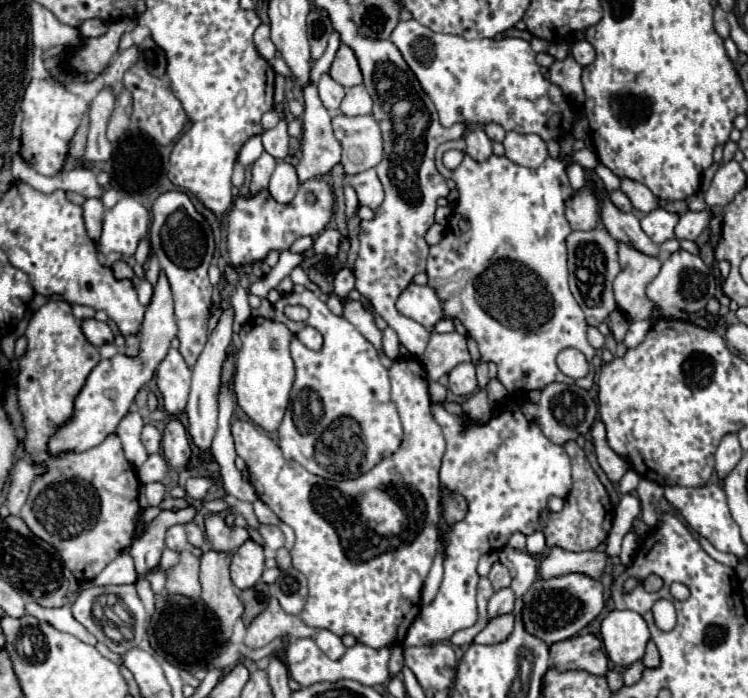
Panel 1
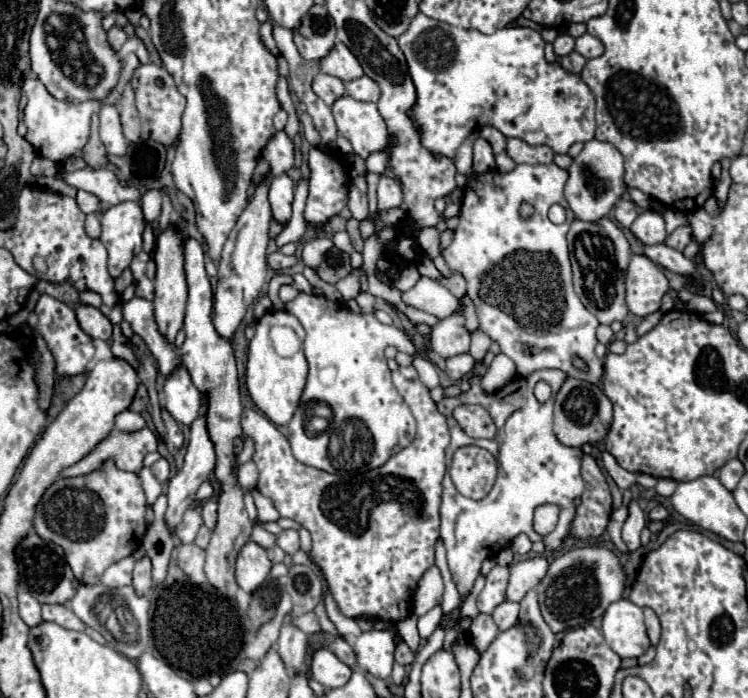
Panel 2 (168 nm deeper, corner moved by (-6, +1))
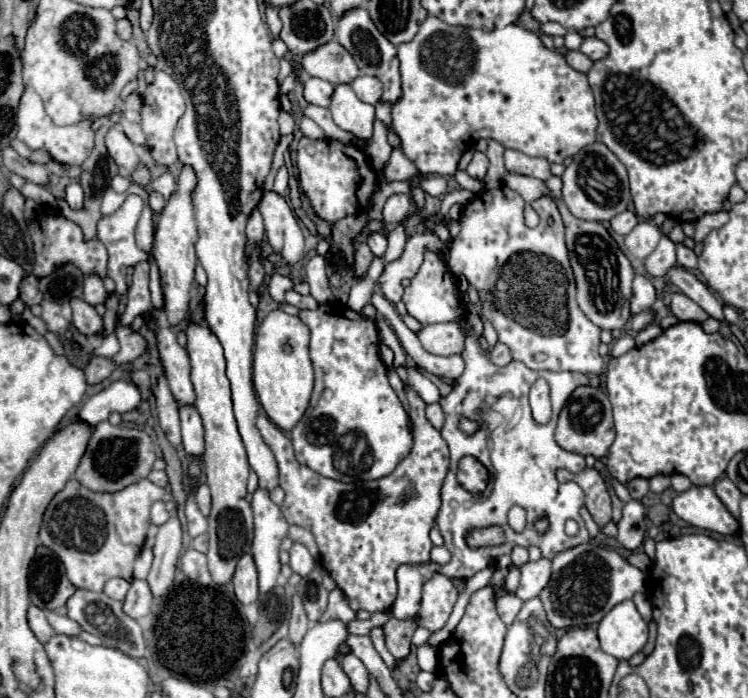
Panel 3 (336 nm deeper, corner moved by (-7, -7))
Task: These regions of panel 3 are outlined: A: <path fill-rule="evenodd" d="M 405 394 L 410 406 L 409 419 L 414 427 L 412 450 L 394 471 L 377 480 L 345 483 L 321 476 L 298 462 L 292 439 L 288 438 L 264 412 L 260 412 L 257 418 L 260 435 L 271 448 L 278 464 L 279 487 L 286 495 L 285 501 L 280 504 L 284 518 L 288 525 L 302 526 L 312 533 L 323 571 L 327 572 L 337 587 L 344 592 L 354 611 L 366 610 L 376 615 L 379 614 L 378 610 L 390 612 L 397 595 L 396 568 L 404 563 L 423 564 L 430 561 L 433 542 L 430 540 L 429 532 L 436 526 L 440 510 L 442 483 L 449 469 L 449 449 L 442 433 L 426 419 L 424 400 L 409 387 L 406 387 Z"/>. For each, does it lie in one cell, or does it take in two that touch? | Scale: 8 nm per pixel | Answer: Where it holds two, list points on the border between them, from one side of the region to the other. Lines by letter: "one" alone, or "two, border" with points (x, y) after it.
A: one

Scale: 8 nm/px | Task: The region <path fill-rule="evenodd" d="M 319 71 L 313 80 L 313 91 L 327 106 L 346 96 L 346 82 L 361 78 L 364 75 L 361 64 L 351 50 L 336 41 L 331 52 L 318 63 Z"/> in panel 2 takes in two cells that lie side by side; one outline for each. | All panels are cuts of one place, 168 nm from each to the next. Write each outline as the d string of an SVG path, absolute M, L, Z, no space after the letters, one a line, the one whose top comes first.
M338 40L331 52L318 63L318 67L319 71L340 78L343 83L359 79L364 75L363 68L357 58L343 42Z
M318 71L313 80L313 91L327 106L332 106L336 100L346 96L345 86L346 83L343 83L340 78L321 71Z

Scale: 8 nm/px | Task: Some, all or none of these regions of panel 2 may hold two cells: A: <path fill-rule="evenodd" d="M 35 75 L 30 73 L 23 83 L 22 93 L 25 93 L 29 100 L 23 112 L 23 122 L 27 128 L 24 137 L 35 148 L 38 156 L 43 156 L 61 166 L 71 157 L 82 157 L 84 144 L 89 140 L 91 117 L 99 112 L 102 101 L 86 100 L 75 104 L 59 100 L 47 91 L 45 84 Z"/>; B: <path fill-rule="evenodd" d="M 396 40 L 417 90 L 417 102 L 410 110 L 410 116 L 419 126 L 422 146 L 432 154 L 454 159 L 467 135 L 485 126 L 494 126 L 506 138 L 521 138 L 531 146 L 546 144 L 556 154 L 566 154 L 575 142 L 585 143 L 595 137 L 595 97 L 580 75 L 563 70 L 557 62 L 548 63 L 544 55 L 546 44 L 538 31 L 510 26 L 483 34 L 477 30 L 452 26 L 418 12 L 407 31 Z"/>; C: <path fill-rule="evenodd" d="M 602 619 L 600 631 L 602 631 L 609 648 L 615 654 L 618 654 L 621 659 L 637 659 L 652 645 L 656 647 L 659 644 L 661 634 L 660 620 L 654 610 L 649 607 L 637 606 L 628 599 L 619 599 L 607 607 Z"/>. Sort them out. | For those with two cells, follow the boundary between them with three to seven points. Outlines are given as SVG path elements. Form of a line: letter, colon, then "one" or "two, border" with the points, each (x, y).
A: one
B: one
C: two, border (642, 607), (641, 611), (646, 635), (651, 645)

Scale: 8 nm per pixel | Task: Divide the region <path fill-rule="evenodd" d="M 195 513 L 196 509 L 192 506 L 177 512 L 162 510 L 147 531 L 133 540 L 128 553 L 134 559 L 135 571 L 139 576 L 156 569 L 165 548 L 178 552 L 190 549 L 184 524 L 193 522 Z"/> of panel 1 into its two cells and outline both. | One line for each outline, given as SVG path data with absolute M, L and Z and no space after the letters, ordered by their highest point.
M192 506L182 508L177 512L162 510L157 518L150 523L147 531L142 532L140 537L133 540L128 553L134 559L135 571L139 576L145 576L156 569L161 559L161 553L166 548L164 535L167 529L173 525L193 522L195 513L196 509Z
M184 524L173 525L167 529L164 535L164 542L167 549L180 552L181 550L190 549L188 535Z

